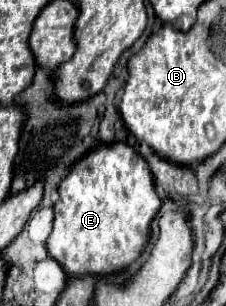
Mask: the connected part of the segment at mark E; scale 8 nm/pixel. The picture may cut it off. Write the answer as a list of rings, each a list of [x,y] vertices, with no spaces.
[[[111,144],[91,150],[77,164],[73,164],[67,178],[59,184],[59,200],[53,210],[55,220],[53,232],[47,240],[47,250],[69,278],[81,278],[89,274],[115,274],[129,268],[141,256],[149,240],[151,222],[161,210],[161,198],[155,192],[147,162],[131,146]]]

